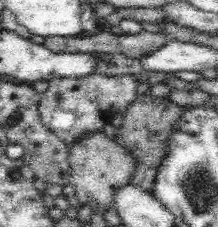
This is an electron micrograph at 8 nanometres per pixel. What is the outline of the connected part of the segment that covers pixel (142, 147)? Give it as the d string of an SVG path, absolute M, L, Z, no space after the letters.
M149 92L138 96L123 112L121 125L116 128L113 138L116 144L123 146L127 152L134 158L134 173L128 178L128 182L137 185L151 193L154 183L154 176L157 167L162 159L162 153L165 152L165 144L173 125L183 108L169 103L163 97L156 98Z

